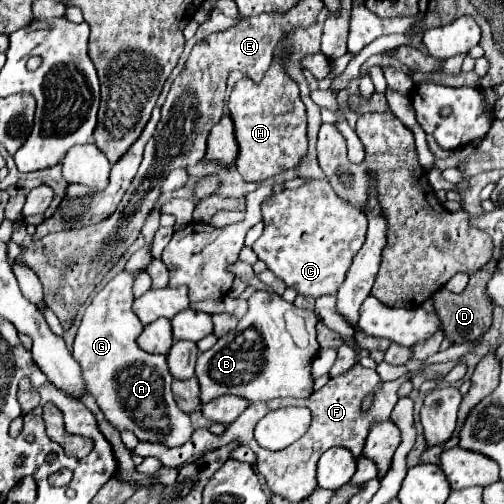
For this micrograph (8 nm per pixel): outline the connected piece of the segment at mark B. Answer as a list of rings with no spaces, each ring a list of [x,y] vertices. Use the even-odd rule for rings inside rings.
[[[256,291],[248,299],[248,305],[250,309],[240,319],[238,327],[220,337],[210,351],[198,355],[196,377],[200,383],[200,403],[206,405],[226,393],[246,397],[252,403],[274,397],[310,397],[314,393],[312,361],[320,351],[316,341],[318,317],[314,311],[300,309],[300,317],[304,317],[310,335],[310,343],[300,347],[294,343],[284,321],[284,313],[296,309],[294,303],[286,303],[280,295],[270,291]]]

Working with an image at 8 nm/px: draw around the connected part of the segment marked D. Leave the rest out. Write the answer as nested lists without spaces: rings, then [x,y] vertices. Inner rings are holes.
[[[488,261],[488,265],[484,265],[482,269],[474,271],[470,275],[470,281],[466,285],[466,289],[462,293],[452,293],[448,289],[438,289],[434,293],[434,303],[436,307],[442,307],[442,325],[444,325],[444,335],[452,341],[452,343],[464,343],[464,341],[472,341],[482,337],[482,333],[486,333],[492,325],[492,303],[486,295],[486,283],[490,281],[492,273],[494,273],[496,261]]]

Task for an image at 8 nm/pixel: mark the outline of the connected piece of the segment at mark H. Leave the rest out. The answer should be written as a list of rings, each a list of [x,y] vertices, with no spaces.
[[[290,47],[280,49],[260,83],[244,77],[232,87],[228,109],[234,119],[236,141],[240,147],[236,169],[246,181],[262,183],[270,177],[286,173],[288,169],[296,171],[308,153],[306,107],[300,99],[298,83],[286,73],[288,55]]]

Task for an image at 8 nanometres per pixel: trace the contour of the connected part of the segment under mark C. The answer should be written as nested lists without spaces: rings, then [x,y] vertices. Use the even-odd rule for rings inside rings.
[[[326,179],[312,181],[300,189],[284,189],[282,193],[274,193],[268,201],[264,201],[262,217],[264,217],[262,219],[264,233],[252,245],[252,249],[256,251],[258,259],[262,259],[276,277],[280,277],[288,287],[296,289],[304,297],[316,299],[322,295],[334,295],[344,281],[348,265],[352,265],[354,253],[360,251],[366,239],[368,223],[364,211],[344,201],[342,197],[336,197],[336,191]]]

